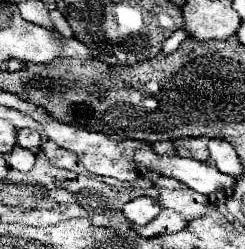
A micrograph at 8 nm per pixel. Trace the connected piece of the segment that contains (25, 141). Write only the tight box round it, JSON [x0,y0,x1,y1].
[18,128,40,152]

